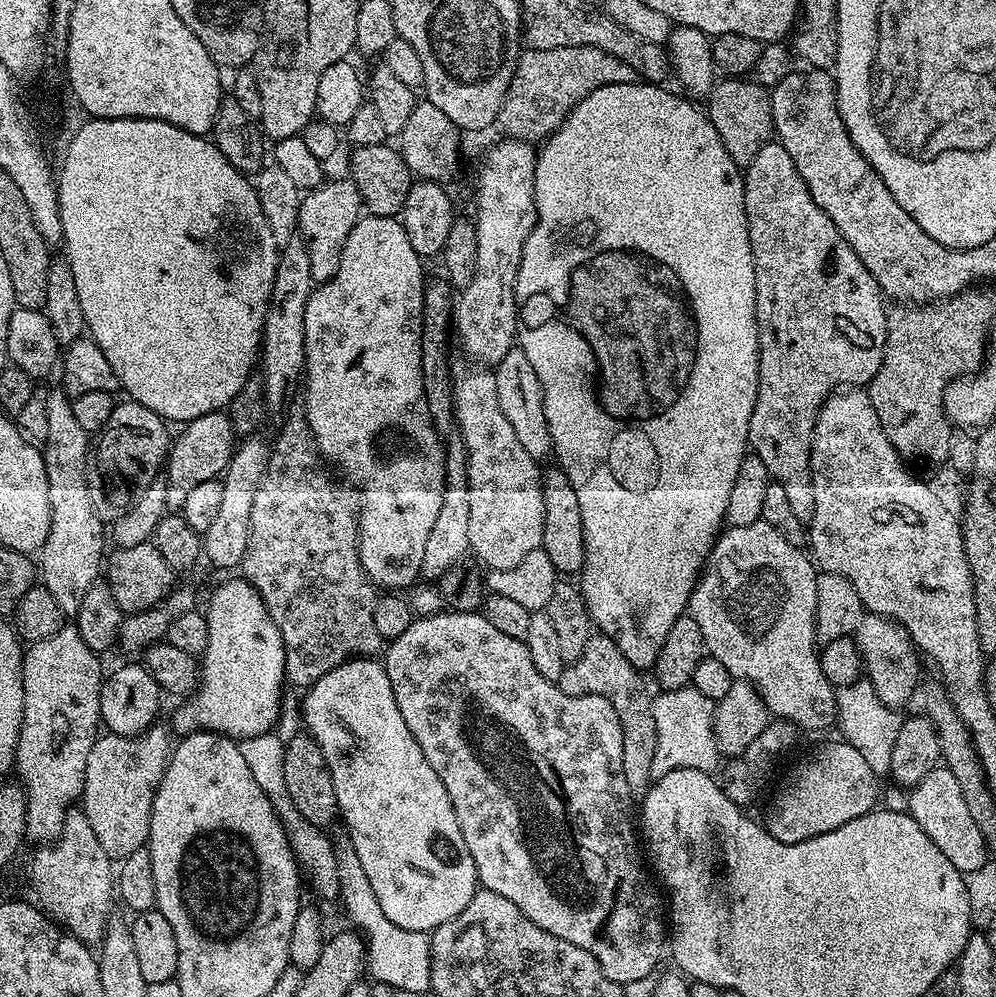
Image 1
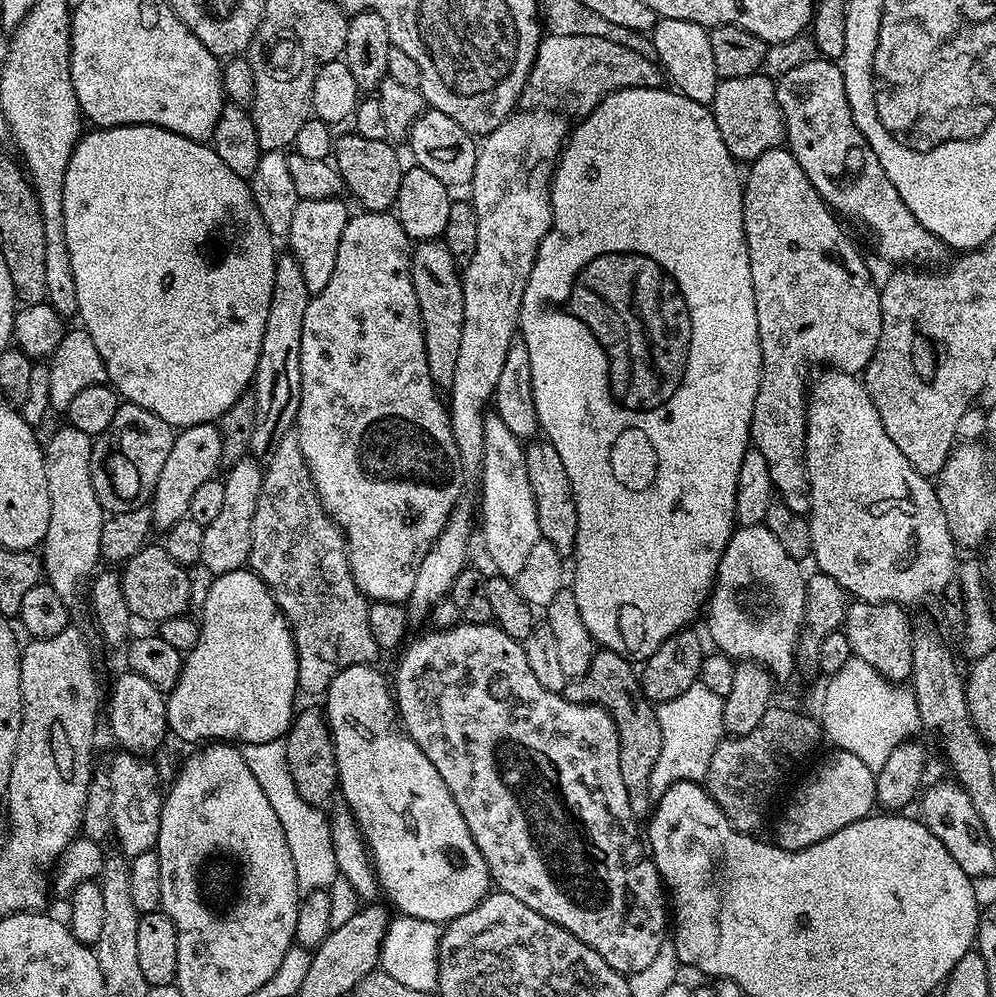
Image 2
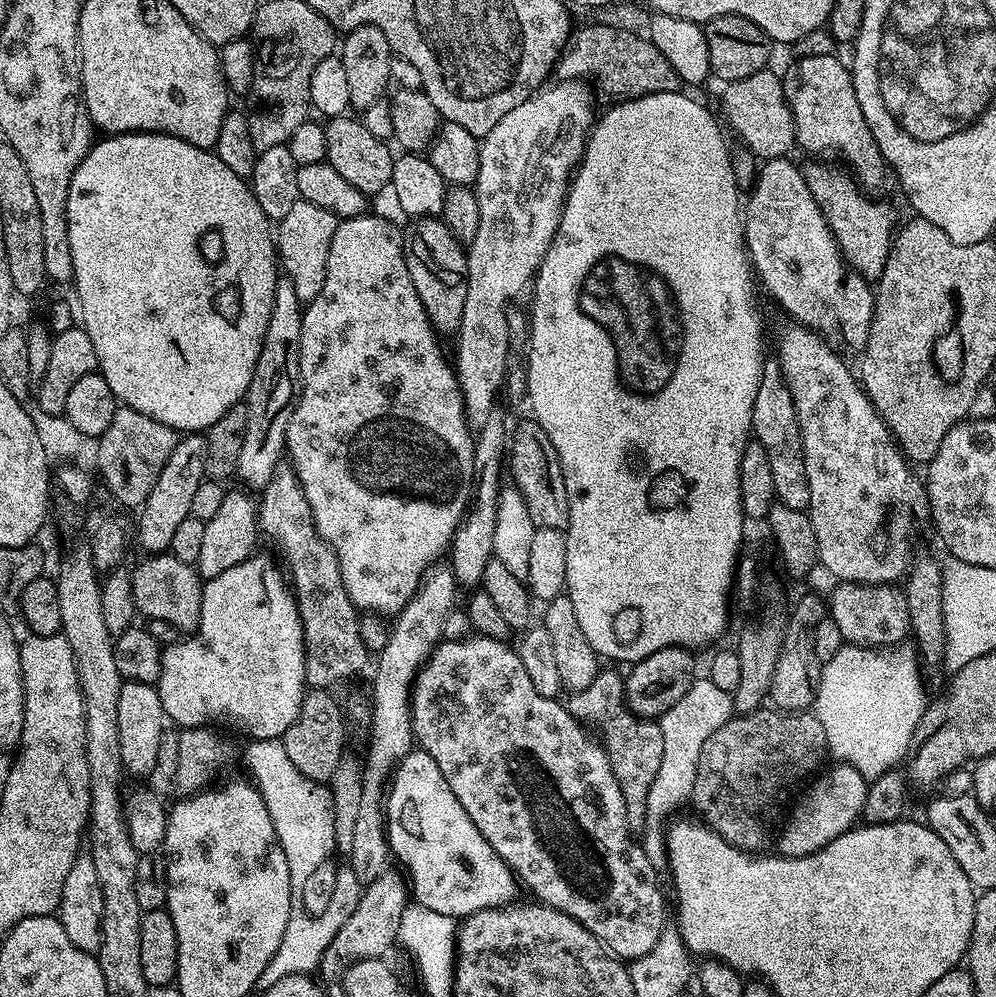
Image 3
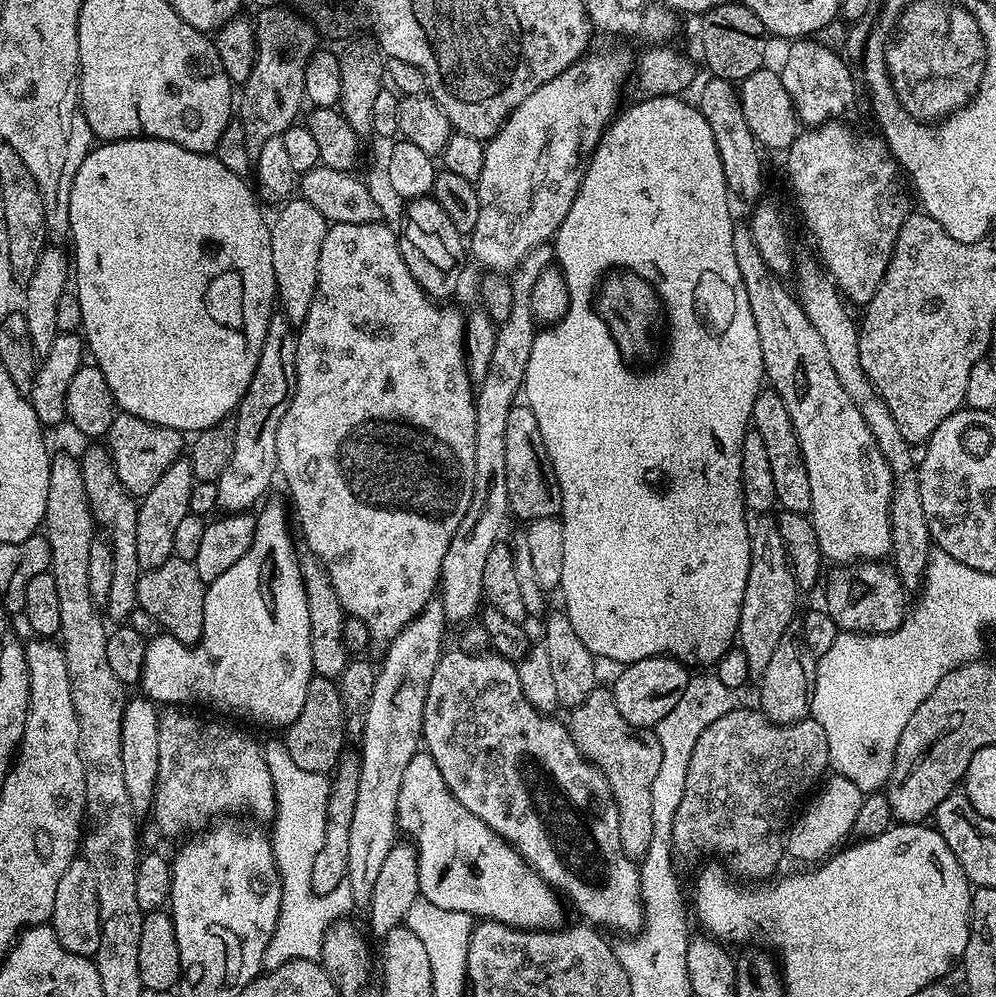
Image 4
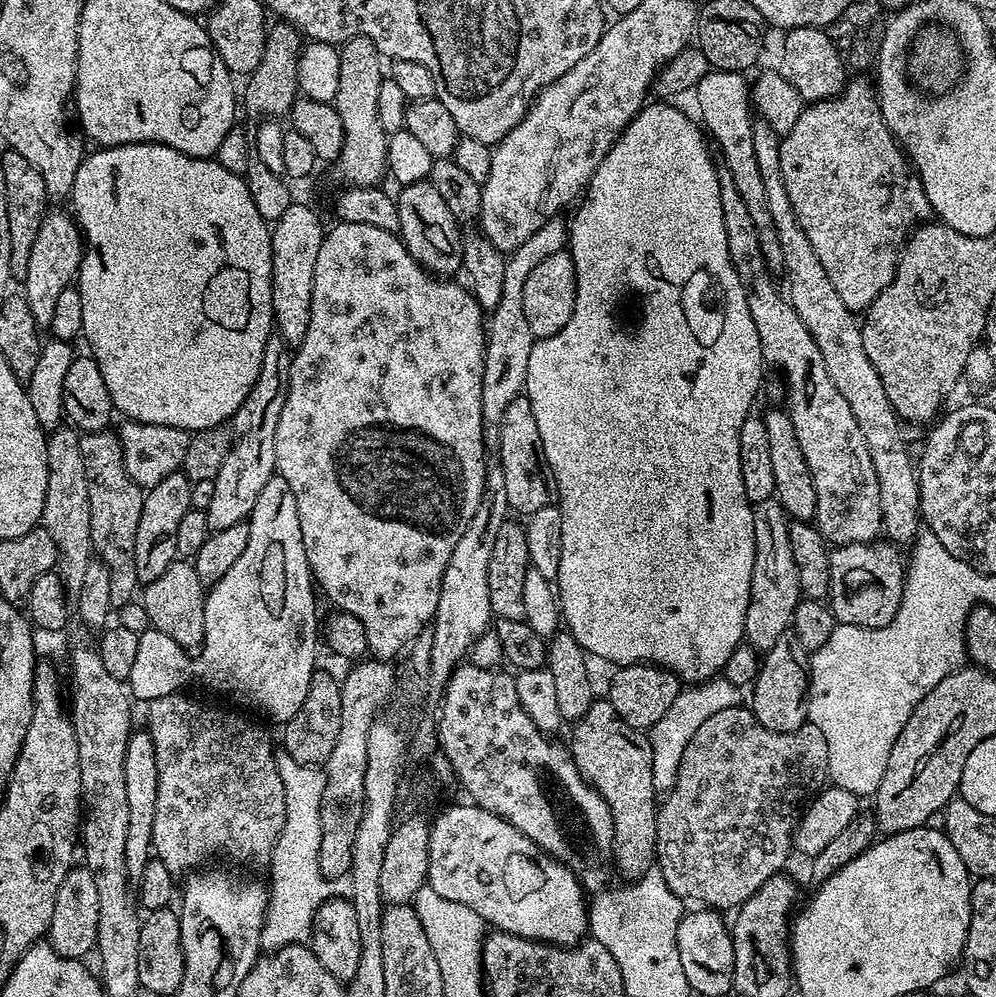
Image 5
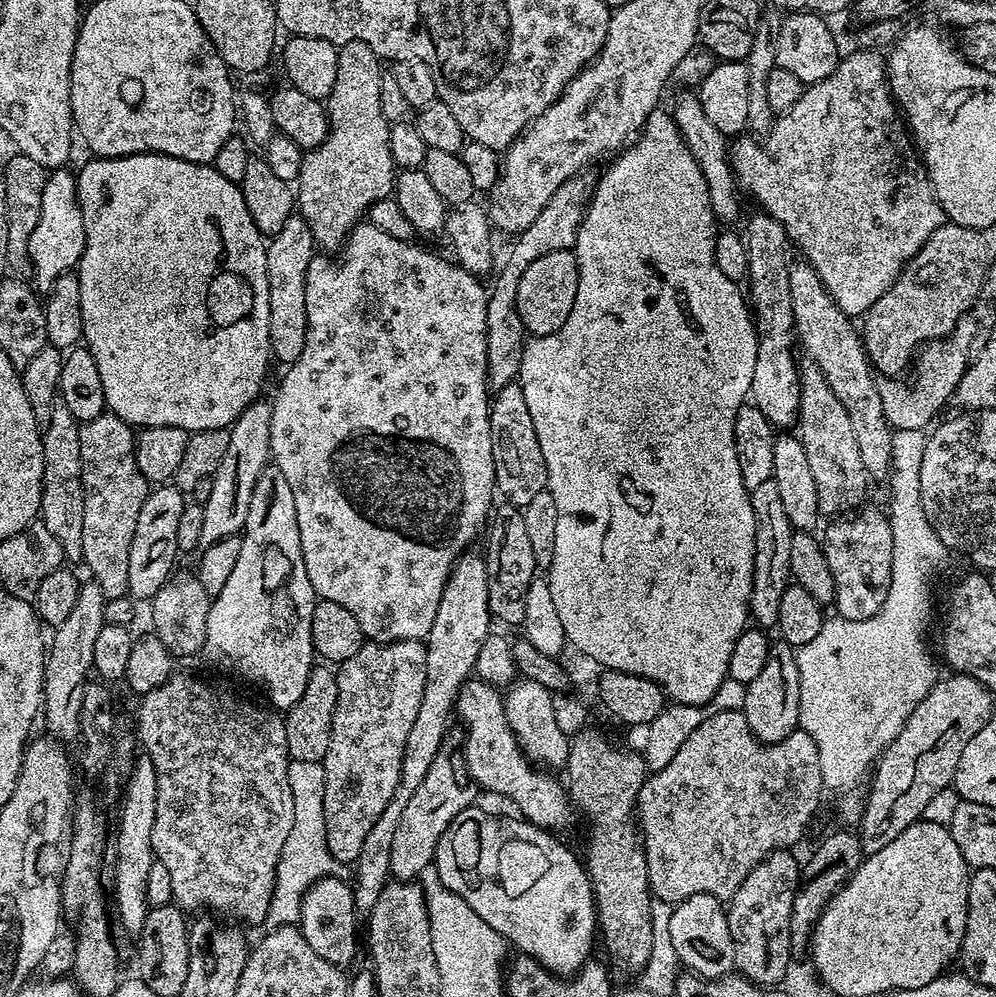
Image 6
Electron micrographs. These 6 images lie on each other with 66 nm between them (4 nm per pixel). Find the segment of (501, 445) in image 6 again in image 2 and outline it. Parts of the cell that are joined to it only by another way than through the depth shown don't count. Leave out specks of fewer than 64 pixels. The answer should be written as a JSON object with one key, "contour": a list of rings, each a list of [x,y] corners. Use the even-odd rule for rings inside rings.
{"contour":[[[536,438],[525,447],[526,474],[530,478],[530,490],[534,490],[534,506],[538,510],[538,530],[540,538],[550,542],[562,558],[568,558],[576,551],[576,534],[578,532],[578,512],[572,493],[570,478],[558,458],[558,450],[546,438]]]}

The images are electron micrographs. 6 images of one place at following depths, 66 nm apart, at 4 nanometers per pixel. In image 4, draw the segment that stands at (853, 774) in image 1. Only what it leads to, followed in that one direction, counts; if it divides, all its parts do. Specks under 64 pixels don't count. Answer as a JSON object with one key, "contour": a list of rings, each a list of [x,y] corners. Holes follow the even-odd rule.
{"contour":[[[839,774],[829,775],[819,785],[815,795],[803,805],[803,808],[805,807],[804,813],[801,816],[799,813],[791,821],[786,832],[787,855],[808,864],[804,866],[812,866],[817,862],[827,860],[845,843],[843,840],[847,836],[853,835],[854,818],[858,818],[858,810],[862,810],[865,795],[864,791],[859,789],[850,779]]]}

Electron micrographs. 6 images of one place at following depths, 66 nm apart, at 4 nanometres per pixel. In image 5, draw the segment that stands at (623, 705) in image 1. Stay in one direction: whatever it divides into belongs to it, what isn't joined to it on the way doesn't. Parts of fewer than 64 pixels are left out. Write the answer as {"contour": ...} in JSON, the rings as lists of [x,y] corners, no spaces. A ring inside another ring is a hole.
{"contour":[[[607,698],[593,699],[590,710],[582,714],[580,720],[571,725],[572,744],[570,751],[574,766],[584,781],[608,803],[612,815],[614,836],[612,838],[612,863],[617,873],[625,876],[625,881],[635,882],[644,875],[647,868],[653,867],[656,862],[656,813],[658,811],[657,790],[654,786],[654,774],[652,773],[652,747],[647,735],[641,729],[626,726],[622,718],[610,706]]]}

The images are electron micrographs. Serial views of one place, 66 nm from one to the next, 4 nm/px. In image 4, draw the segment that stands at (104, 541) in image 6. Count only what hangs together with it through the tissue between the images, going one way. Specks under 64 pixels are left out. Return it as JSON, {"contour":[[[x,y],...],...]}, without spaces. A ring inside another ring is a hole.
{"contour":[[[100,442],[93,443],[92,446],[93,448],[85,450],[84,456],[79,457],[82,482],[86,486],[86,498],[93,520],[103,531],[104,528],[108,531],[106,539],[112,546],[112,557],[114,558],[114,579],[110,581],[110,594],[106,594],[106,602],[102,608],[109,621],[124,622],[138,607],[136,587],[142,571],[138,562],[138,514],[136,513],[138,500],[137,497],[128,493],[126,486],[122,486],[107,447]]]}

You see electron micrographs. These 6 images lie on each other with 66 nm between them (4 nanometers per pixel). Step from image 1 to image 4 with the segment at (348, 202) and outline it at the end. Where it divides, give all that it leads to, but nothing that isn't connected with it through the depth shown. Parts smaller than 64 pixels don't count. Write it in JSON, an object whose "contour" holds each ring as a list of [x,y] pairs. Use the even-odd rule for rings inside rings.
{"contour":[[[292,198],[285,204],[288,205],[277,214],[276,221],[273,219],[270,224],[270,250],[274,258],[279,311],[293,326],[300,326],[310,310],[310,302],[314,302],[318,282],[318,254],[330,223],[306,200]]]}

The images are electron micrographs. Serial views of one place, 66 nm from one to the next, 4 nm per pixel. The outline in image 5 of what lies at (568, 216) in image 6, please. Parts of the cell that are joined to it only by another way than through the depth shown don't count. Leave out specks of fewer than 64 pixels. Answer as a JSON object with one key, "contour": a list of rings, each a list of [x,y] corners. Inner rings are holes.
{"contour":[[[560,218],[547,220],[522,246],[518,246],[504,262],[502,274],[502,298],[498,306],[491,309],[486,320],[484,341],[484,369],[482,370],[482,418],[484,419],[484,446],[488,450],[499,449],[500,422],[506,406],[524,392],[526,366],[530,366],[530,350],[534,339],[522,310],[522,292],[526,278],[538,262],[545,261],[550,254],[558,254],[568,248],[569,225]]]}

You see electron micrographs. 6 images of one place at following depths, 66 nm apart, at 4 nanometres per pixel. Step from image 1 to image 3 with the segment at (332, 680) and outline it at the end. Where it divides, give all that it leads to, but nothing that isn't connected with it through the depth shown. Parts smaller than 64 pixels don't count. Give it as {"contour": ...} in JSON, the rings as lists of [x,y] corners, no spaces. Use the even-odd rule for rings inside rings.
{"contour":[[[413,750],[402,757],[390,777],[390,787],[386,792],[386,803],[383,805],[383,809],[388,833],[388,851],[394,857],[395,863],[397,860],[401,864],[401,866],[399,865],[401,869],[408,868],[406,876],[410,881],[410,896],[415,903],[426,906],[426,910],[438,910],[438,914],[463,918],[483,908],[503,908],[511,905],[517,899],[518,881],[516,877],[508,869],[506,862],[502,862],[502,858],[498,858],[498,854],[492,849],[490,842],[486,842],[486,838],[482,838],[478,826],[474,826],[474,822],[470,822],[470,814],[466,814],[466,810],[462,810],[462,802],[458,802],[458,798],[454,798],[454,790],[450,790],[446,778],[442,778],[442,770],[438,770],[438,766],[435,764],[434,758],[430,758],[430,754]]]}

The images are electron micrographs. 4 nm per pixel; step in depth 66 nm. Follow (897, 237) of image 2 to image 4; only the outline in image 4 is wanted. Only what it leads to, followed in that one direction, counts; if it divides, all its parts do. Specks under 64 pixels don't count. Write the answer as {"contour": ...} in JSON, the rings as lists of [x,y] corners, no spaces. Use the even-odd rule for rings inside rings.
{"contour":[[[801,38],[787,45],[784,65],[778,71],[786,94],[796,107],[796,119],[804,126],[819,126],[830,120],[843,117],[843,112],[852,108],[856,100],[856,84],[852,81],[852,72],[841,53],[826,50],[815,38]]]}

